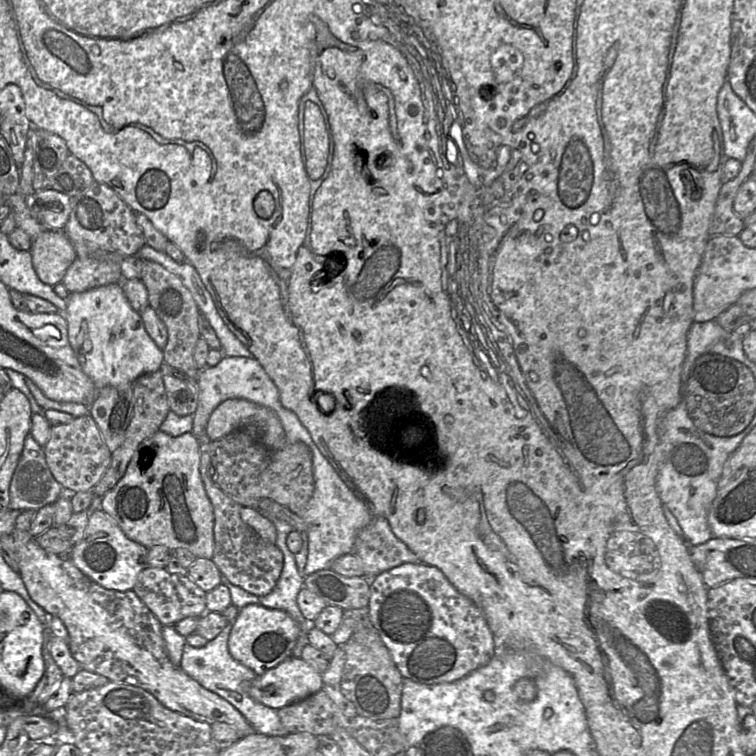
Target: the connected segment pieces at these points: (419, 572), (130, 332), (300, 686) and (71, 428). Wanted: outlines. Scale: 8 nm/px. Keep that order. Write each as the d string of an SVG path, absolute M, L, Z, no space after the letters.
M404 563L370 579L370 624L377 630L403 678L421 684L451 683L487 665L496 652L495 638L482 611L461 594L436 567Z
M121 283L70 293L64 313L69 343L82 370L98 390L132 384L143 374L160 369L163 351L147 333L143 320L130 305Z
M291 656L257 676L250 683L248 694L263 705L279 710L321 690L322 674L302 658Z
M90 415L74 418L67 424L52 426L49 440L43 450L52 475L70 495L92 491L112 460L112 453Z

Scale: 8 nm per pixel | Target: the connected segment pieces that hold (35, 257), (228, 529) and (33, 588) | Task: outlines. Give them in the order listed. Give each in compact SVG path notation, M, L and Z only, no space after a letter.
M45 230L33 239L30 252L35 272L42 282L50 286L62 282L67 269L77 258L74 245L64 230Z
M209 440L201 441L200 475L205 491L214 510L214 554L213 562L221 575L235 586L258 597L268 595L276 586L283 567L284 555L276 544L260 538L256 532L243 522L240 516L241 505L227 496L215 482L215 472L208 451Z
M15 528L15 530L10 535L14 540L17 552L19 554L19 574L25 584L27 591L29 592L31 598L38 605L40 605L49 615L57 616L63 621L69 633L69 646L71 654L79 664L80 669L88 670L90 672L103 675L107 677L110 681L126 683L140 687L153 694L163 706L197 721L206 722L208 724L213 724L215 722L224 722L235 727L240 733L242 733L243 736L255 733L249 722L232 704L230 704L227 700L223 699L216 693L204 688L199 682L190 677L180 667L175 666L170 661L162 636L163 625L133 590L117 591L102 587L101 585L93 581L91 578L89 578L86 574L84 574L79 568L77 568L70 559L69 555L53 554L40 547L40 545L36 541L36 537L32 536L29 531L19 530Z

